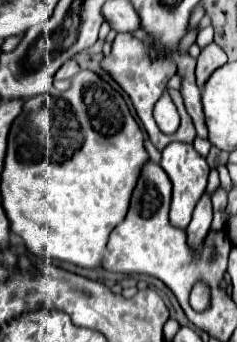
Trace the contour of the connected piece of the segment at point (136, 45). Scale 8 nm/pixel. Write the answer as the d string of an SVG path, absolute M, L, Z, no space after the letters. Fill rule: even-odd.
M117 33L115 41L113 41L113 47L111 47L111 53L107 57L103 57L103 61L101 61L101 69L105 73L109 73L111 79L117 81L117 85L129 95L129 99L131 99L131 103L133 103L133 107L135 107L135 111L137 111L137 115L139 115L139 119L141 119L141 123L143 123L143 127L145 127L145 131L147 131L147 135L151 139L151 143L157 149L165 149L173 141L193 143L197 133L195 133L195 127L191 123L191 117L187 115L187 111L183 111L183 101L181 101L179 91L171 89L169 95L177 105L177 111L181 115L181 125L173 135L165 135L165 133L159 131L159 127L157 127L157 123L153 119L153 105L161 97L161 93L165 91L167 81L169 81L171 73L175 71L175 67L171 67L171 63L163 63L163 59L159 59L159 63L147 63L147 59L143 59L143 51L147 51L147 47L143 47L141 39L137 39L137 37L129 35L129 33Z

